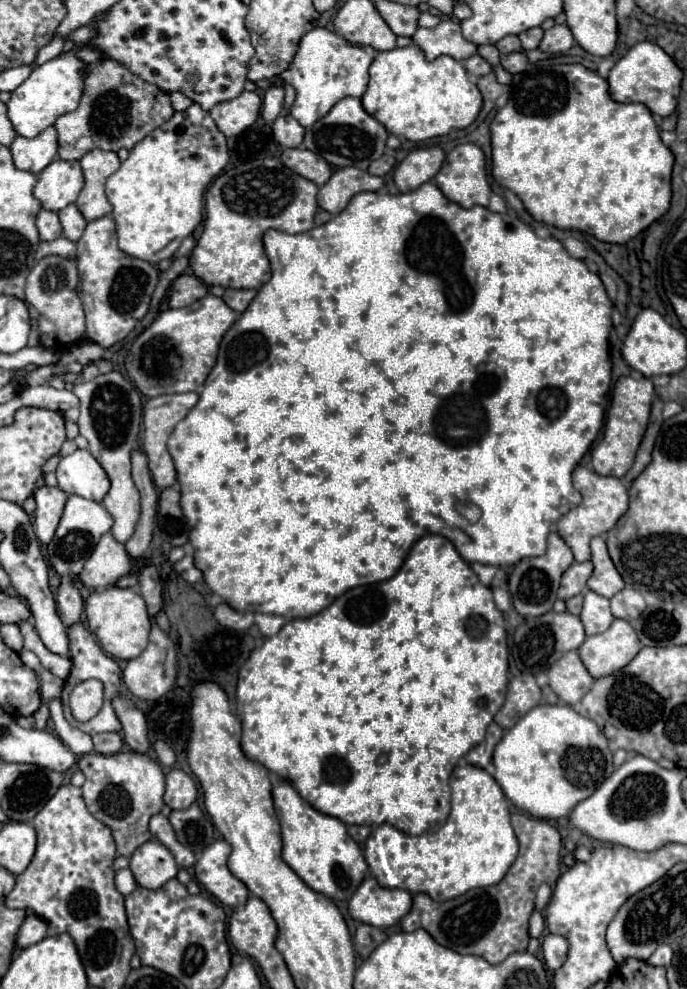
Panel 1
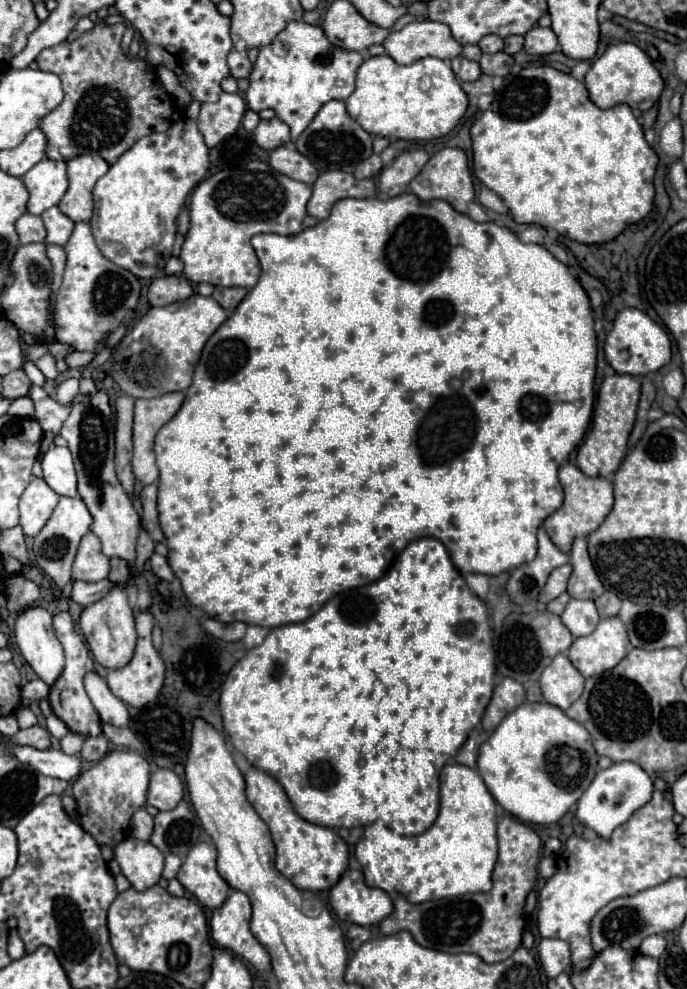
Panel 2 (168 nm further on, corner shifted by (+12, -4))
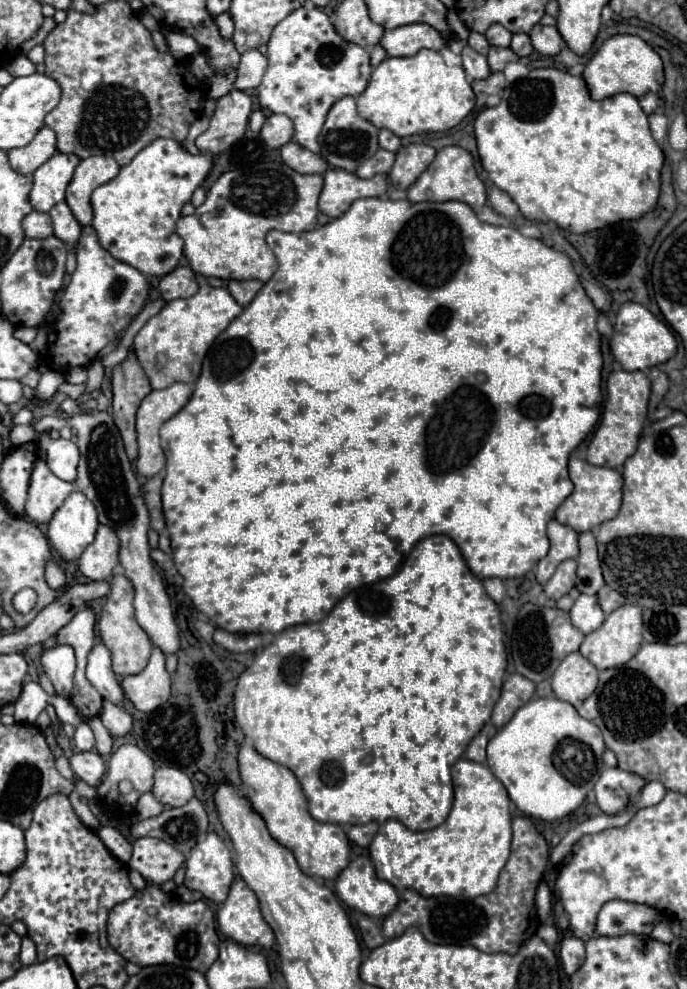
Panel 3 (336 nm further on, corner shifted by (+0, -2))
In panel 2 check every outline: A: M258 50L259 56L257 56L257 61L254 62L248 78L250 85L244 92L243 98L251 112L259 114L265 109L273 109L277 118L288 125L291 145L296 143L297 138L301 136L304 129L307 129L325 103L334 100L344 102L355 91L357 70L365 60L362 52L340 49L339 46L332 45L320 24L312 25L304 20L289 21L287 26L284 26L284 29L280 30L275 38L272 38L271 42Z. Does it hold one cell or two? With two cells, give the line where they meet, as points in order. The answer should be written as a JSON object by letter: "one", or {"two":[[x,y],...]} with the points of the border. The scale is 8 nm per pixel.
{"A":"one"}

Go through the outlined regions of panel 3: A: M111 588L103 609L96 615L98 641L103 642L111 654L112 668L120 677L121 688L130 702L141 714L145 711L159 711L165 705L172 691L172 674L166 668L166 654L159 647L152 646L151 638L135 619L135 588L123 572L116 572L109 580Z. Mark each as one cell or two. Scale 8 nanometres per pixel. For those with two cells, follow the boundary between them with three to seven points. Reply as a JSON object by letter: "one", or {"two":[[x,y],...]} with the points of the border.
{"A":{"two":[[152,646],[147,662],[140,671],[120,677]]}}

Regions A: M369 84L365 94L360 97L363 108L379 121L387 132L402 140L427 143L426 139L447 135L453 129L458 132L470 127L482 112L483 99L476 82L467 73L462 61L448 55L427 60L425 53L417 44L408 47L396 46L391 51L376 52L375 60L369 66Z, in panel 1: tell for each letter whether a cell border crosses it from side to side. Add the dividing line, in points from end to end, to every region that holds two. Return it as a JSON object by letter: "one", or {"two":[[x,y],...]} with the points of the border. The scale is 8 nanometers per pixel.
{"A":"one"}

